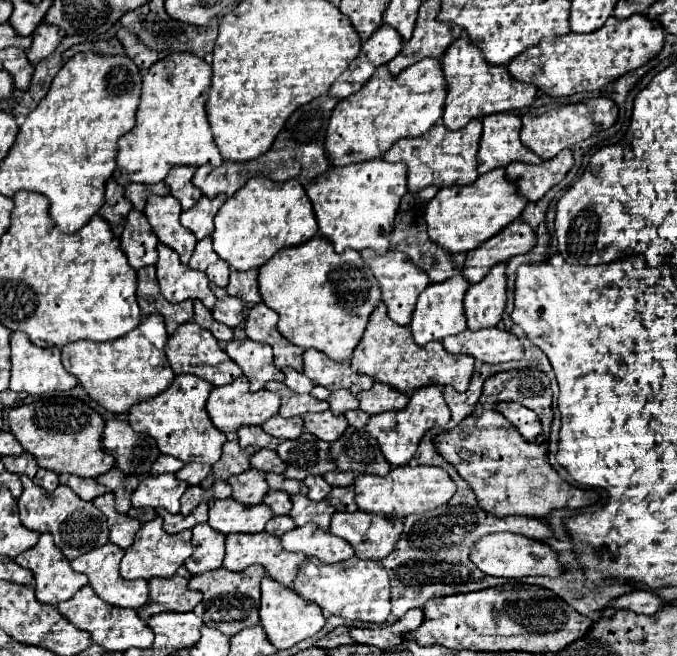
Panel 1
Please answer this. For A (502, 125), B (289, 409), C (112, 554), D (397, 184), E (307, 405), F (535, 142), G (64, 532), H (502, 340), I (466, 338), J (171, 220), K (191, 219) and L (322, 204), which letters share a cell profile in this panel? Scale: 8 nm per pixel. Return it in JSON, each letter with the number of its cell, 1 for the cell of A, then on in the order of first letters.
{"A":1,"B":2,"C":3,"D":4,"E":2,"F":5,"G":6,"H":7,"I":7,"J":8,"K":9,"L":4}

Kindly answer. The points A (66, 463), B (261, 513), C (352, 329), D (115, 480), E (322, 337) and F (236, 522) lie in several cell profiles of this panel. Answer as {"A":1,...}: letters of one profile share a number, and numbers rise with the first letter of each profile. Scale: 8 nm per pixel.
{"A":1,"B":2,"C":3,"D":4,"E":3,"F":2}

